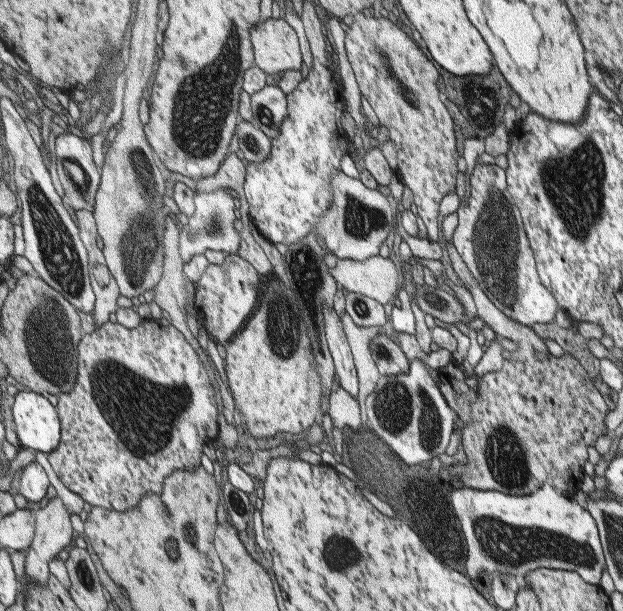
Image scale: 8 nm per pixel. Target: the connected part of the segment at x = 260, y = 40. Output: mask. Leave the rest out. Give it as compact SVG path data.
M281 16L261 20L251 29L256 66L265 74L303 68L303 49L297 31Z

